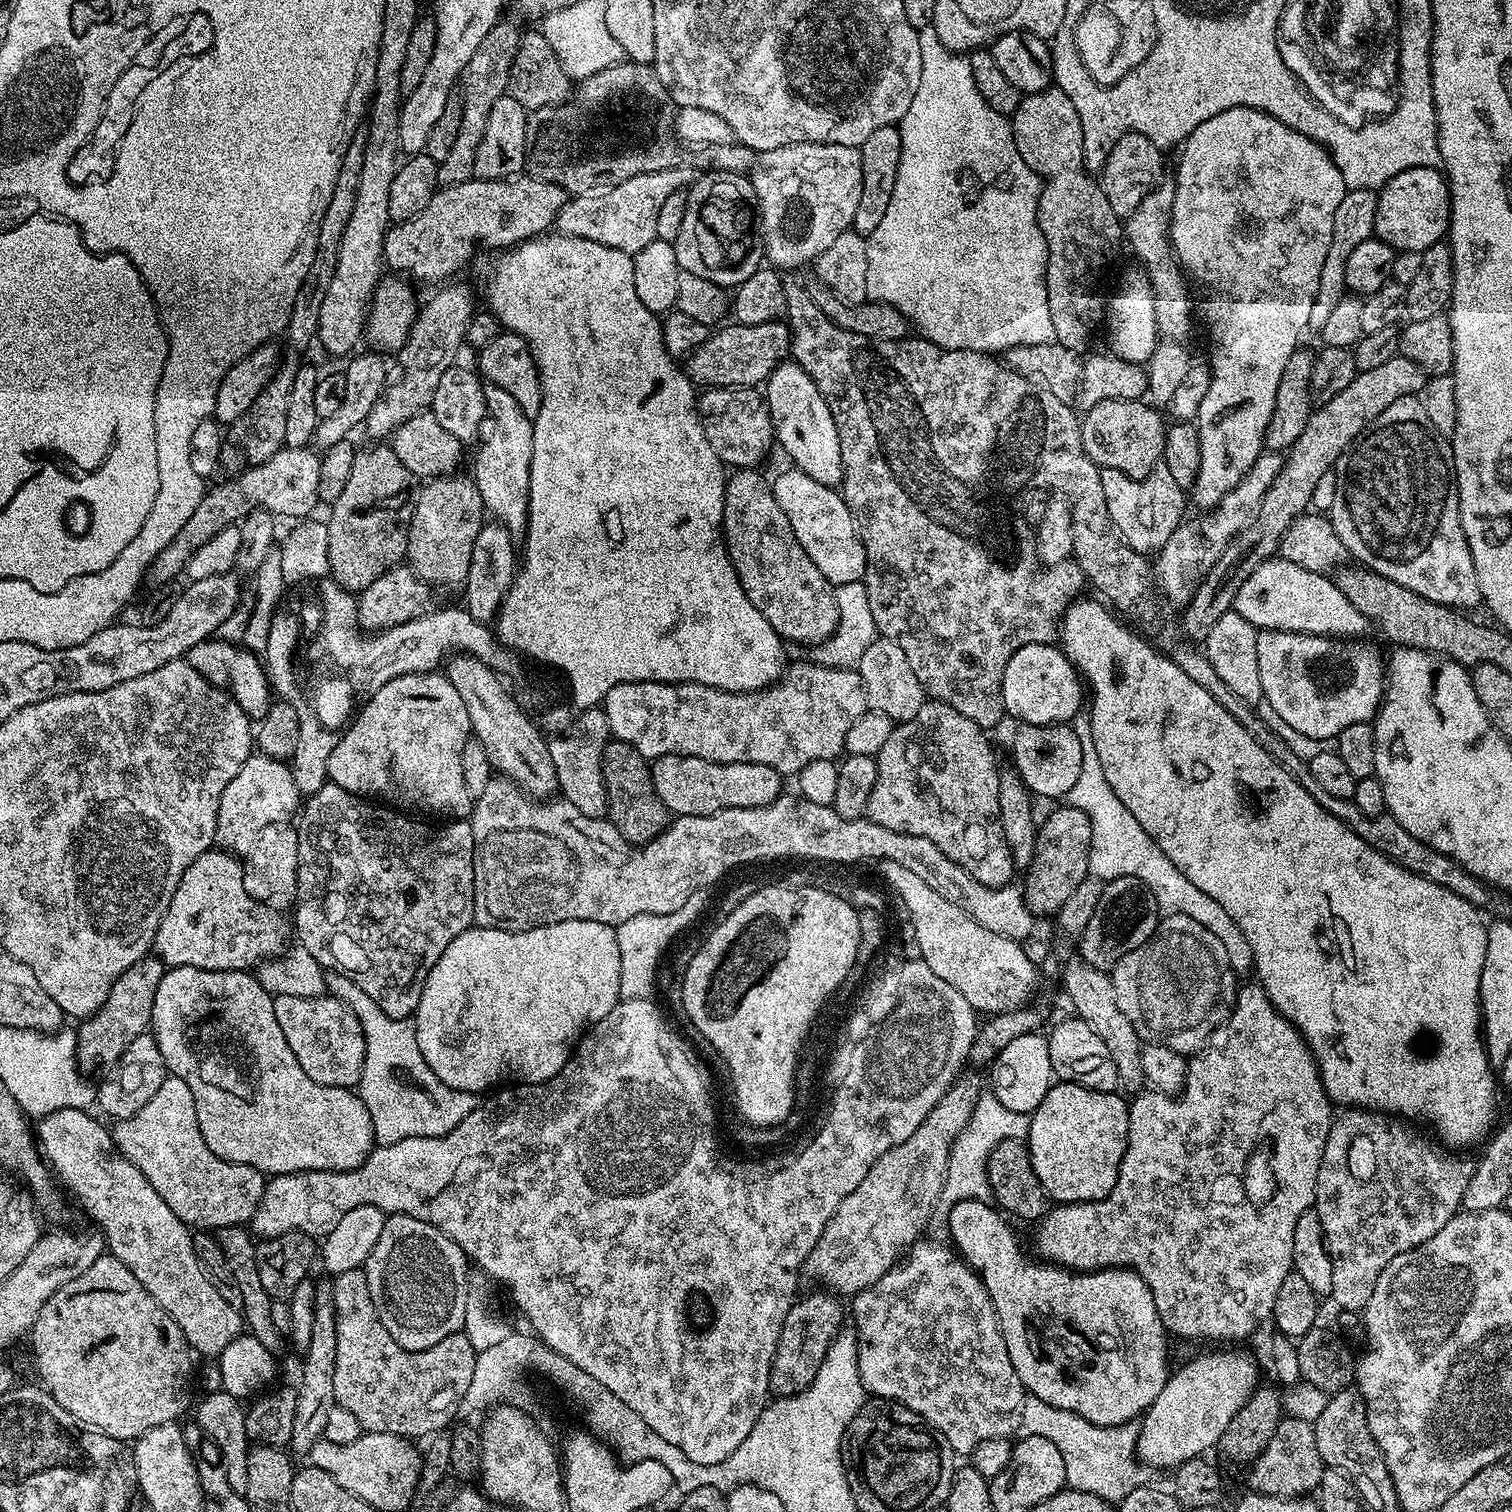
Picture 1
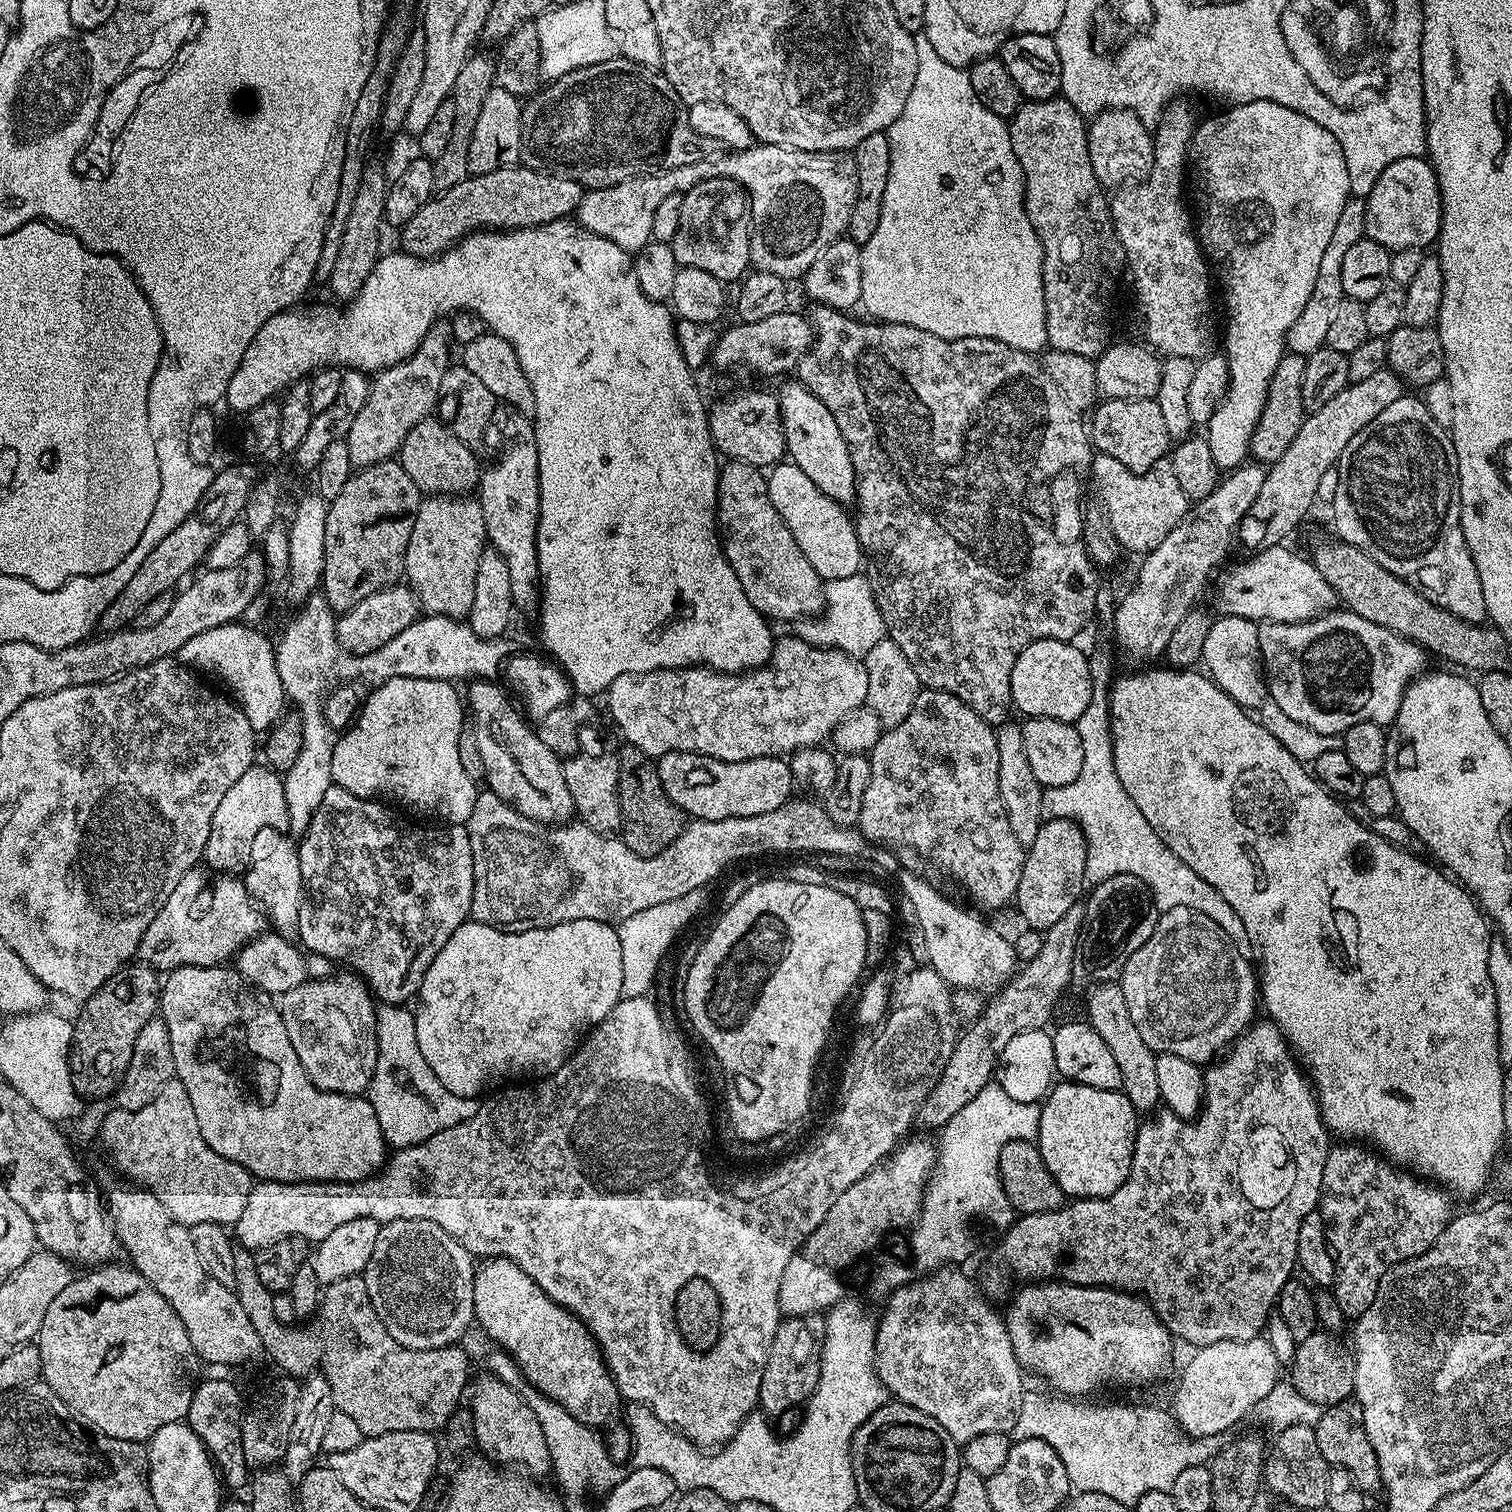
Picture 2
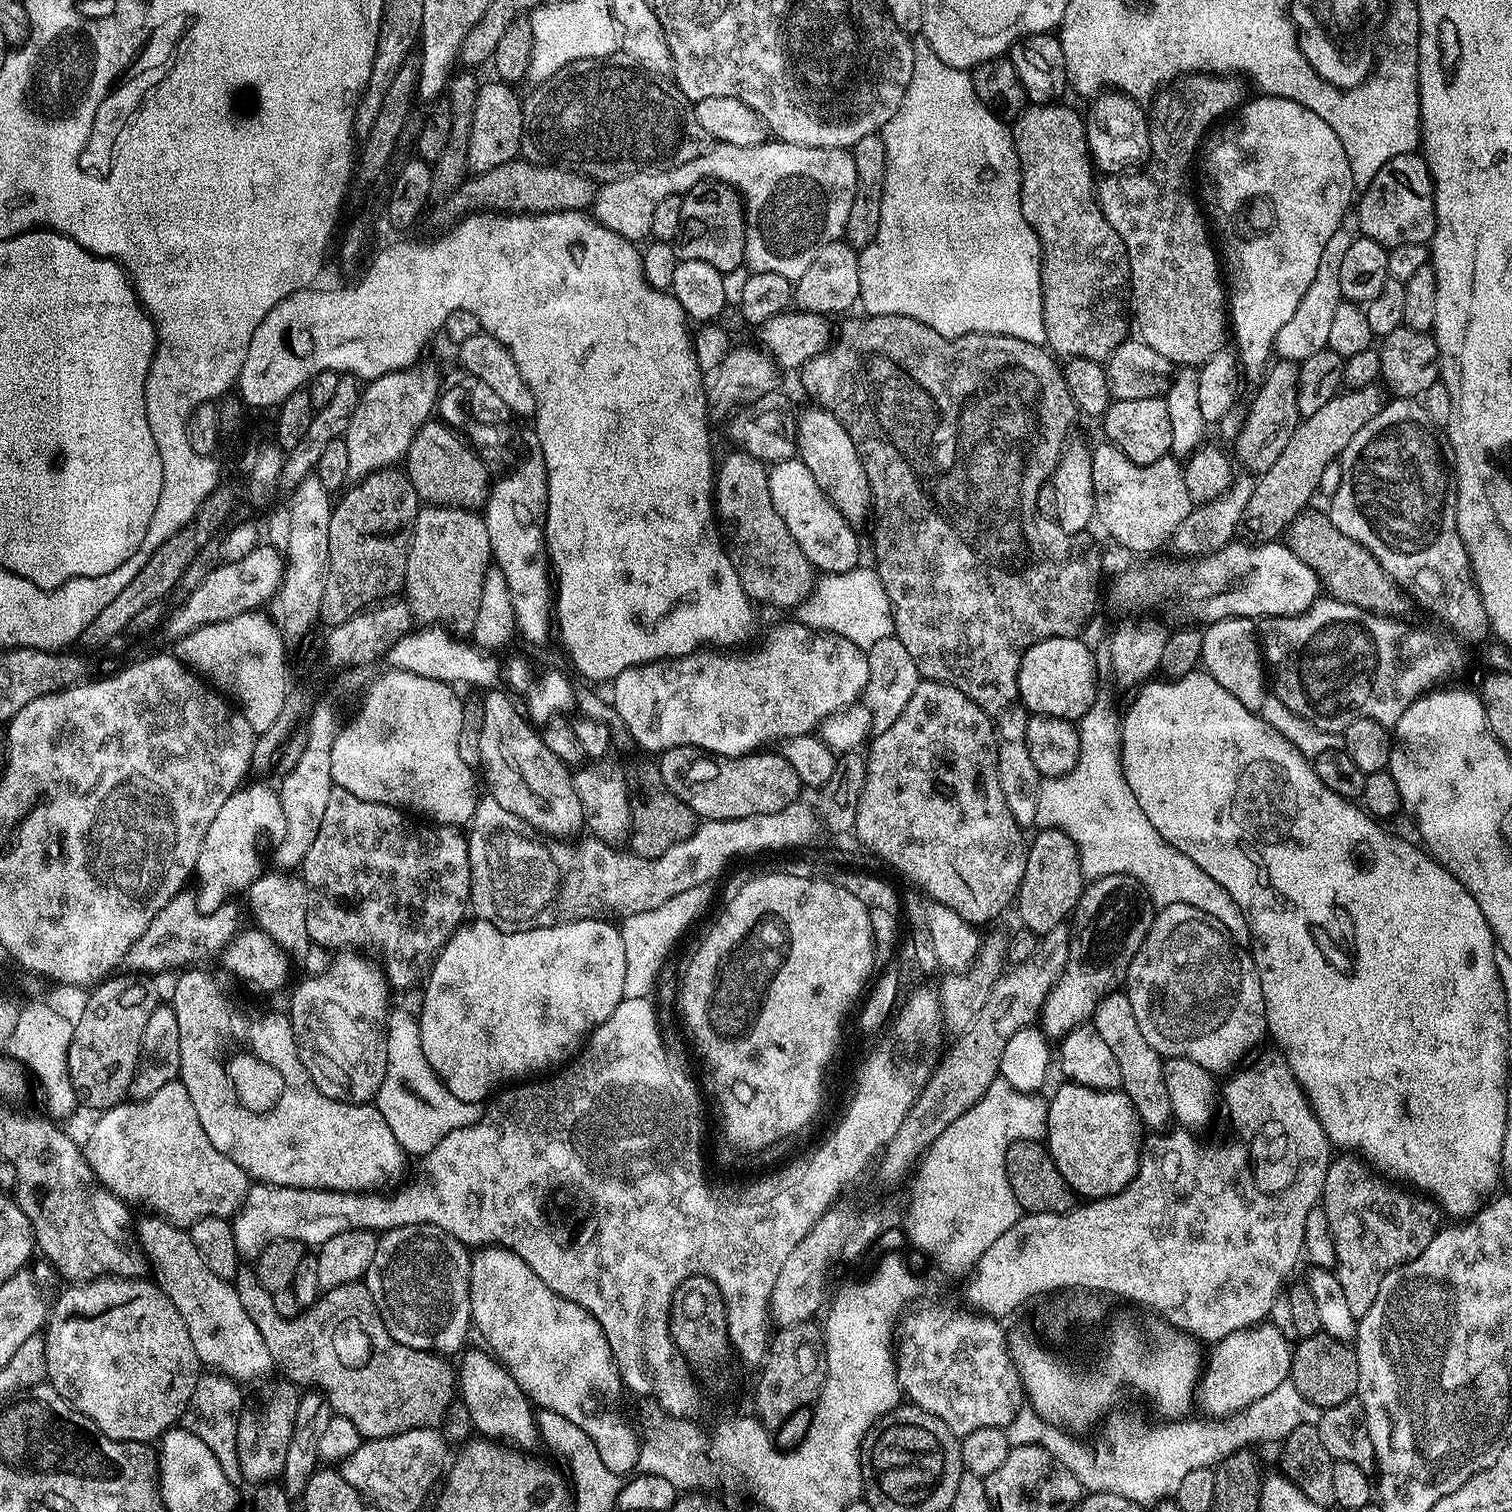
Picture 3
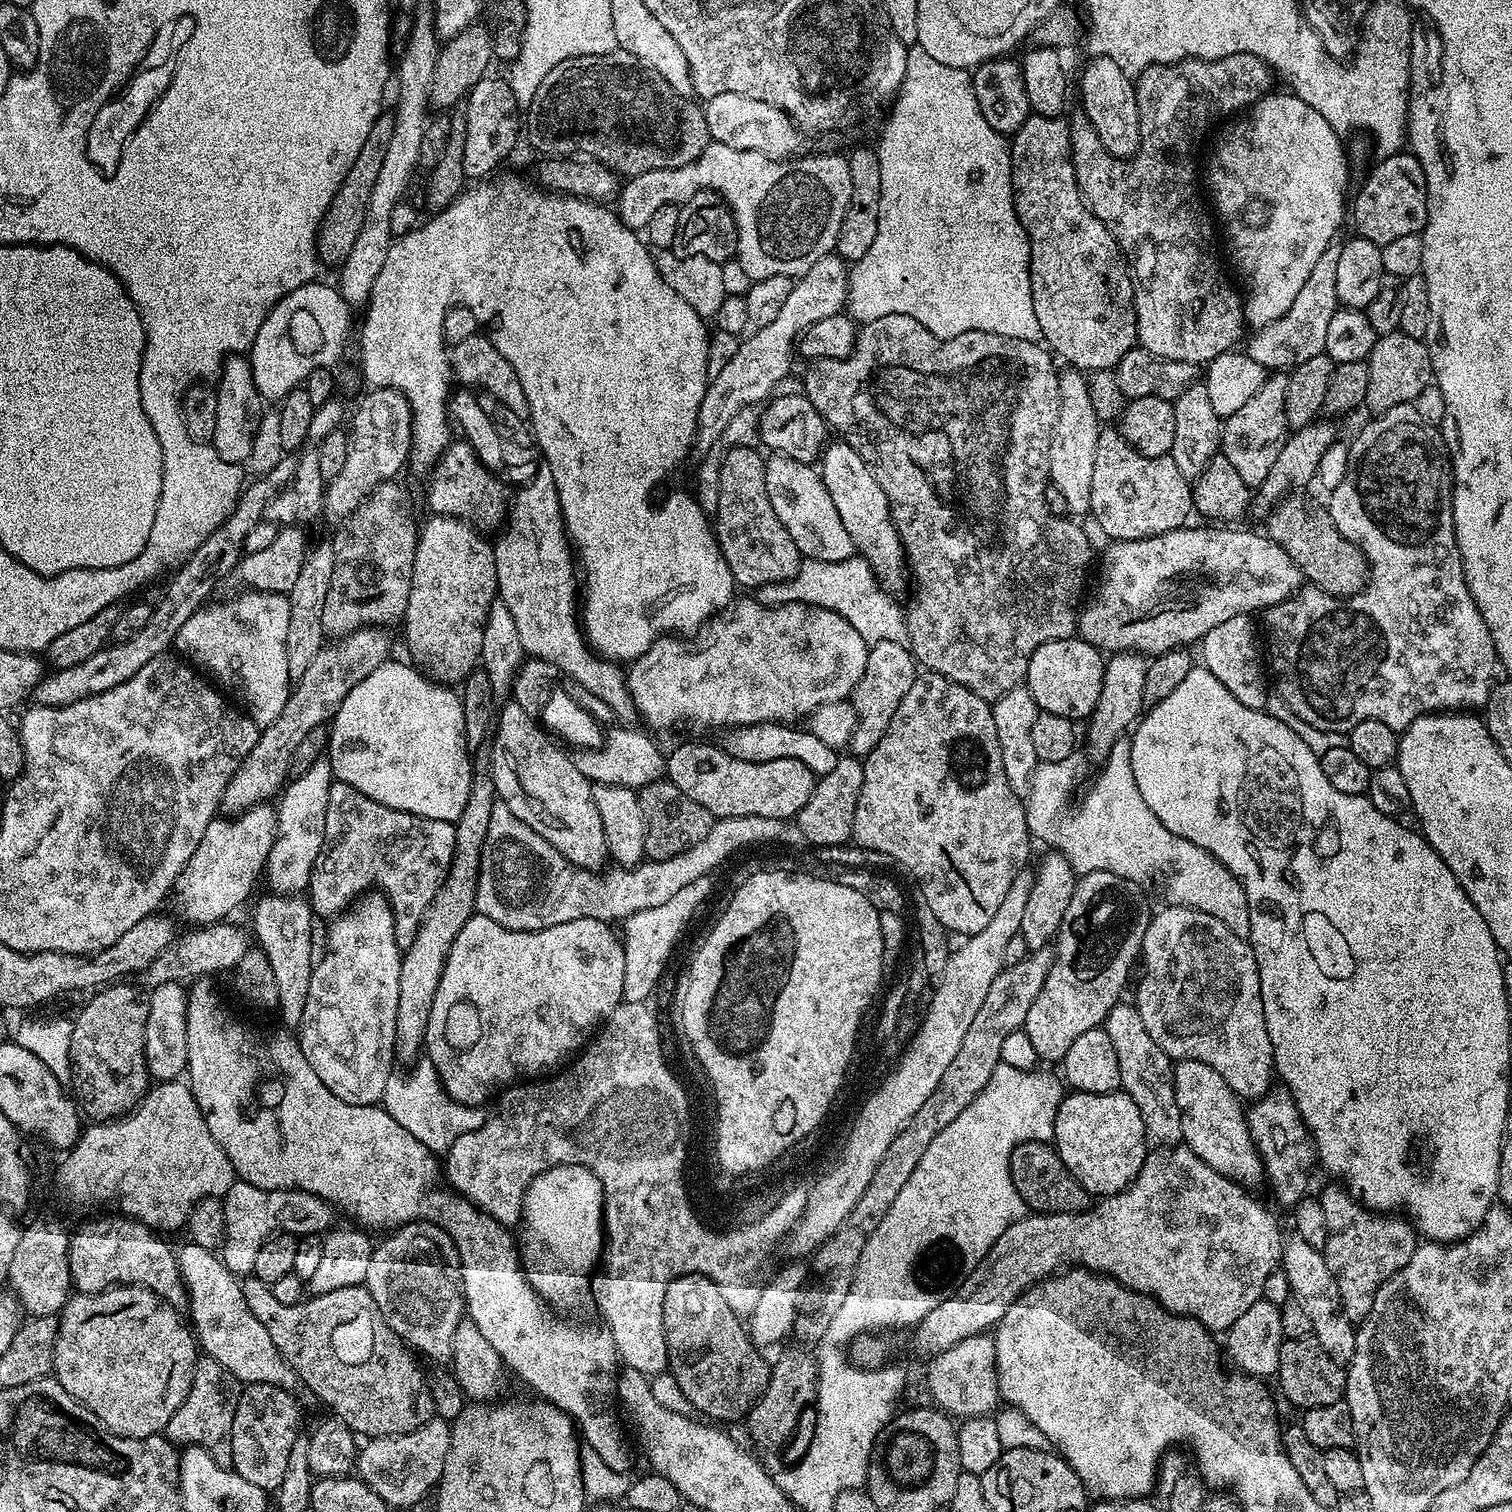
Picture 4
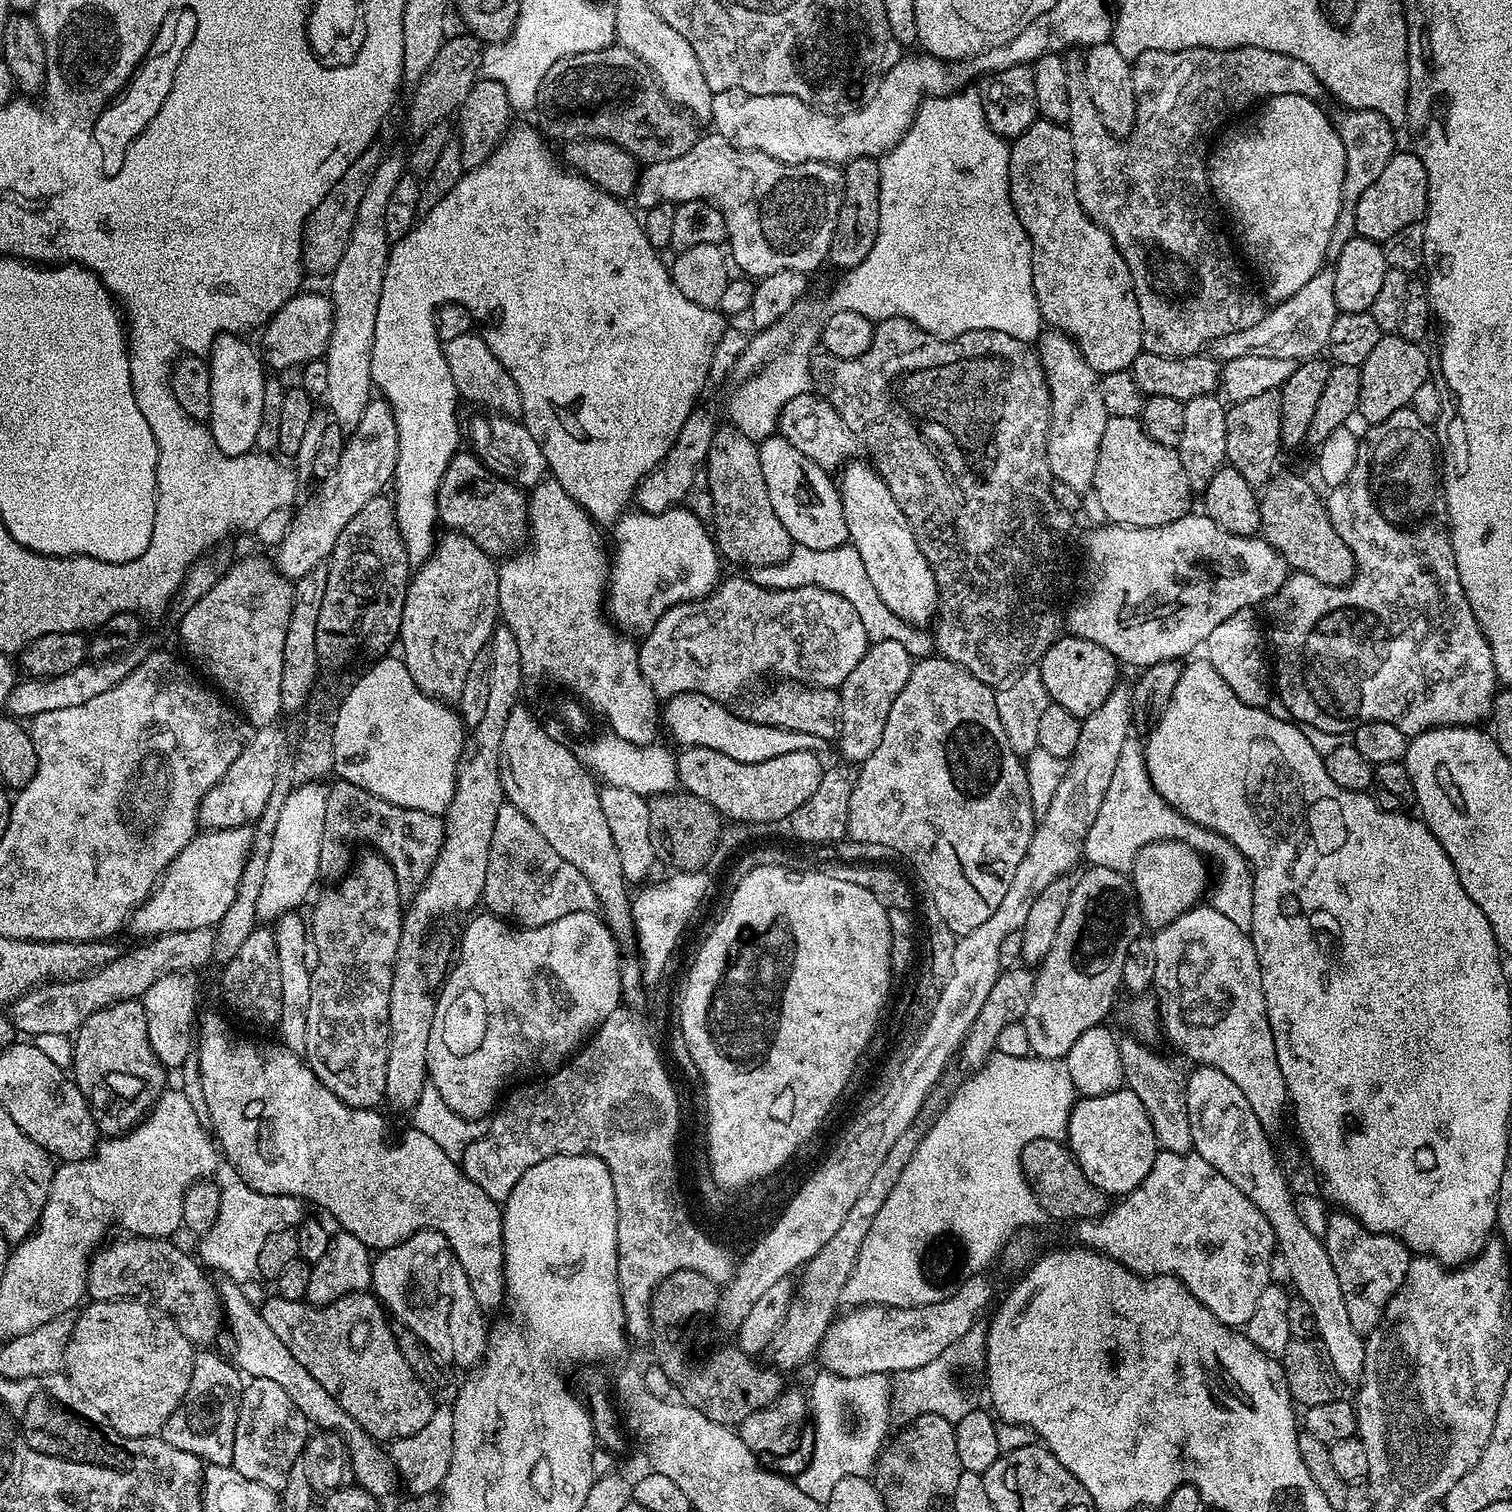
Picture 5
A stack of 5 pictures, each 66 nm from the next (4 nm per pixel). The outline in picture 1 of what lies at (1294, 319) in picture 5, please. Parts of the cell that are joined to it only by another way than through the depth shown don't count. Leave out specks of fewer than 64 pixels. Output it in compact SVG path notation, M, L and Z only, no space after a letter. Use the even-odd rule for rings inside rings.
M1353 188L1345 191L1338 210L1334 210L1334 238L1330 238L1330 251L1326 253L1326 262L1322 262L1322 274L1318 274L1318 294L1314 294L1314 306L1310 306L1309 329L1319 334L1322 326L1326 326L1327 318L1334 306L1342 302L1348 287L1346 286L1346 261L1350 259L1350 253L1367 240L1373 239L1376 227L1377 193L1371 188Z

